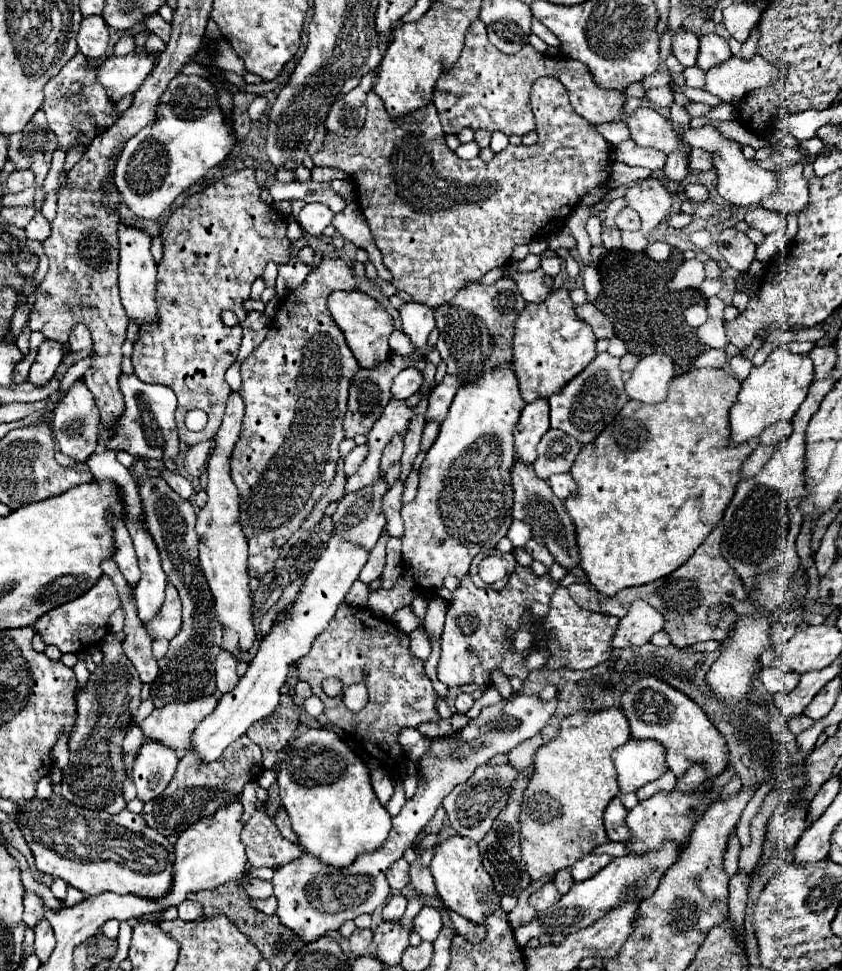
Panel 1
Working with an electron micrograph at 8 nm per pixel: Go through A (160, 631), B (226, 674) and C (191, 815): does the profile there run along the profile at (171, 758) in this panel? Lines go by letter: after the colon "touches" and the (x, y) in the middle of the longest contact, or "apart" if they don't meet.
A: apart
B: apart
C: touches (169, 781)

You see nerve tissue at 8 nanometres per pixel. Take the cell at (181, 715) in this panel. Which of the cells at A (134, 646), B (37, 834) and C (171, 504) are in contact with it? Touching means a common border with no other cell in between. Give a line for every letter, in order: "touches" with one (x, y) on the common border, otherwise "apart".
A: apart
B: apart
C: touches (186, 700)

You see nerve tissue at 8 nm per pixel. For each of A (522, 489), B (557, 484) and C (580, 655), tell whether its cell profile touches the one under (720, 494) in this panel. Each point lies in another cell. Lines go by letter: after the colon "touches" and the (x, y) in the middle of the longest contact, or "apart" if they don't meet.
A: touches (576, 532)
B: touches (575, 484)
C: apart

